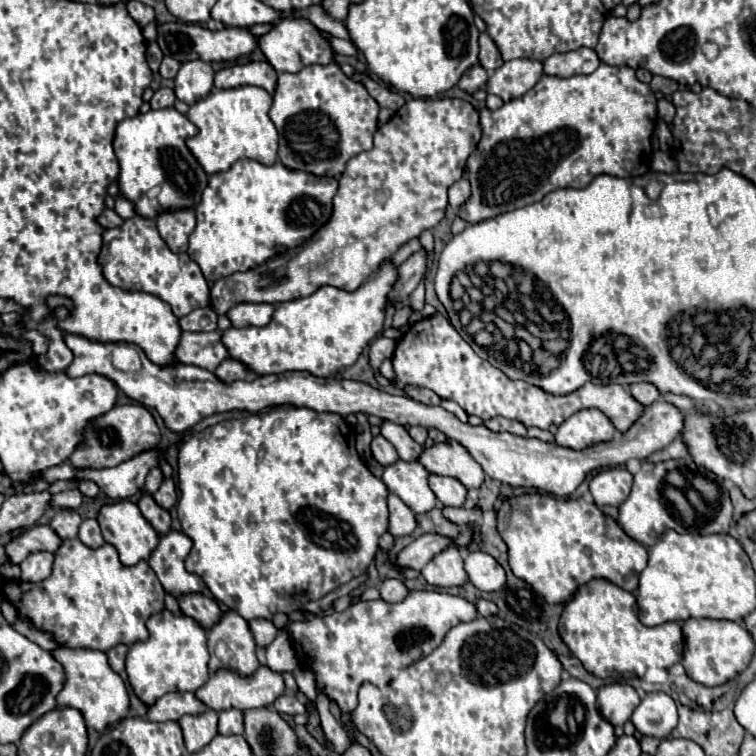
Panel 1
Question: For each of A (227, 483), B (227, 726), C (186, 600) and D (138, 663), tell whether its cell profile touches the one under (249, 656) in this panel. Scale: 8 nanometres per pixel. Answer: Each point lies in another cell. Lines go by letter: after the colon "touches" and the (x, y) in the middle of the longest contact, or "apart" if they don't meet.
A: touches (237, 613)
B: apart
C: touches (217, 622)
D: touches (208, 652)

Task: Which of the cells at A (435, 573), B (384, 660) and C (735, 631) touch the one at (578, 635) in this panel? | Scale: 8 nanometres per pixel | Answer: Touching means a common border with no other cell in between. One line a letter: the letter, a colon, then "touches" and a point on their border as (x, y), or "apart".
A: apart
B: apart
C: touches (683, 641)

